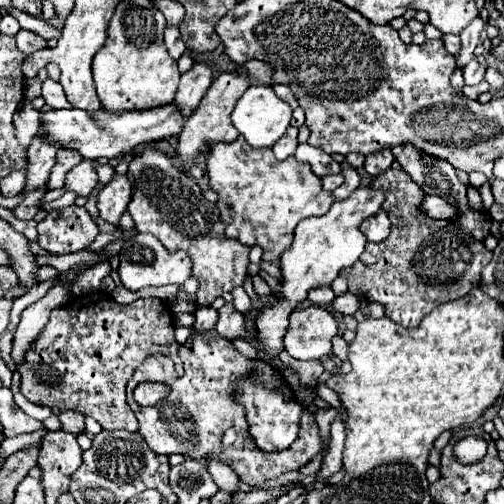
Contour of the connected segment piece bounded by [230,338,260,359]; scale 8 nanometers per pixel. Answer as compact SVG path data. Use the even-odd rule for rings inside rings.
M236 338L236 340L230 340L237 348L237 350L248 359L255 359L260 350L253 344L242 338Z

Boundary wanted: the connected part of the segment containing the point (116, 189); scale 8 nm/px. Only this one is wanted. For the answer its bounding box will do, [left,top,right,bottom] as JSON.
[98,174,132,226]

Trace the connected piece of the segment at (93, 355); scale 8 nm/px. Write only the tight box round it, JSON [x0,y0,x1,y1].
[18,292,176,432]

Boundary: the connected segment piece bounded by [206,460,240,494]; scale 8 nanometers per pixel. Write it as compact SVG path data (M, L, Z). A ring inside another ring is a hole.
M206 460L206 468L208 468L208 472L212 474L212 478L214 478L214 482L222 488L222 490L226 490L226 492L230 492L230 494L234 494L236 490L238 490L238 476L234 474L234 470L230 468L230 466L226 466L226 464L222 464L222 462L218 462L218 460Z

